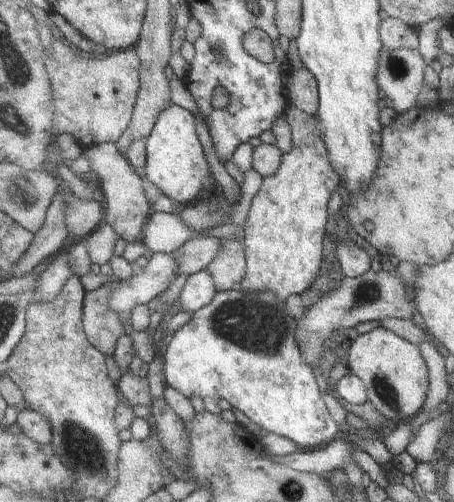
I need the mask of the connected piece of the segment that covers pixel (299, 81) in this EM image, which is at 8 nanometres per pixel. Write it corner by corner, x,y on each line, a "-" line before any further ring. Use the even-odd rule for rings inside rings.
306,66
293,70
289,80
289,102
307,113
316,115
320,106
316,75

